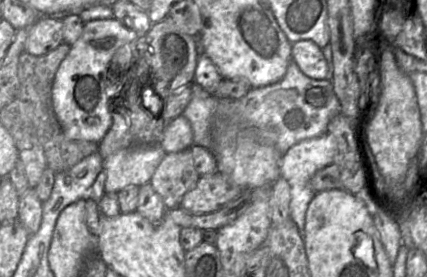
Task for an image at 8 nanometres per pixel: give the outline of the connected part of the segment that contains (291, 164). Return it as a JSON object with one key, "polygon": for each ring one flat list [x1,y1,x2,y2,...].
{"polygon":[[327,132,320,136,305,139,290,147,281,157,280,176,290,185,289,218,296,224,299,234,304,238,305,215,308,205,315,195,310,186,310,180,320,169,333,163,335,142]]}

